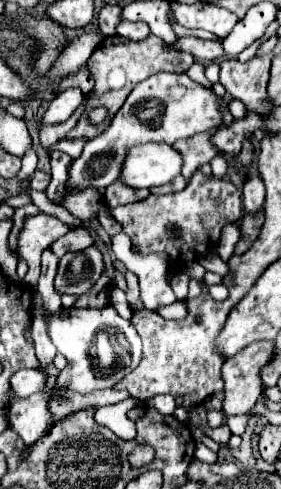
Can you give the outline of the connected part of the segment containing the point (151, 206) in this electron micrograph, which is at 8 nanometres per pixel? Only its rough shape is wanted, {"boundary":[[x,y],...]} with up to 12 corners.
{"boundary":[[196,170],[182,192],[110,212],[138,254],[180,270],[240,220],[232,182]]}

